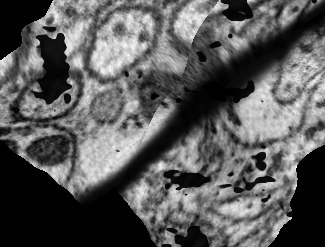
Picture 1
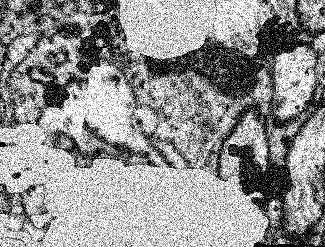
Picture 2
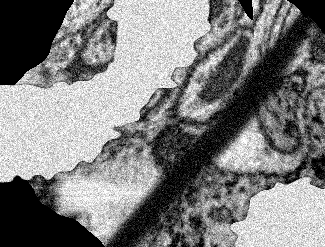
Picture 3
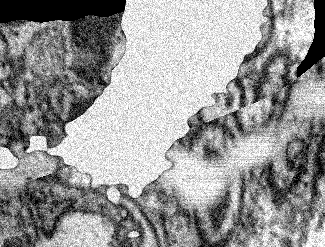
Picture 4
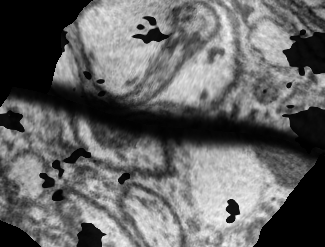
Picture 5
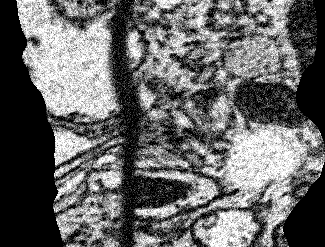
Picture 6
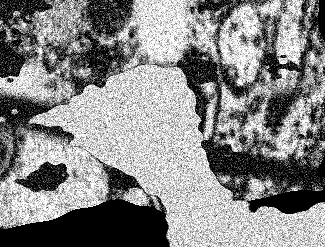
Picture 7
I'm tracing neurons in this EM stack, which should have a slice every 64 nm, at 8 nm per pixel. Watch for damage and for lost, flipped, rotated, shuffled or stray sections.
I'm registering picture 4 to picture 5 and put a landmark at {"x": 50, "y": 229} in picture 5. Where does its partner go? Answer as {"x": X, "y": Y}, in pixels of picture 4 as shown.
{"x": 315, "y": 151}

